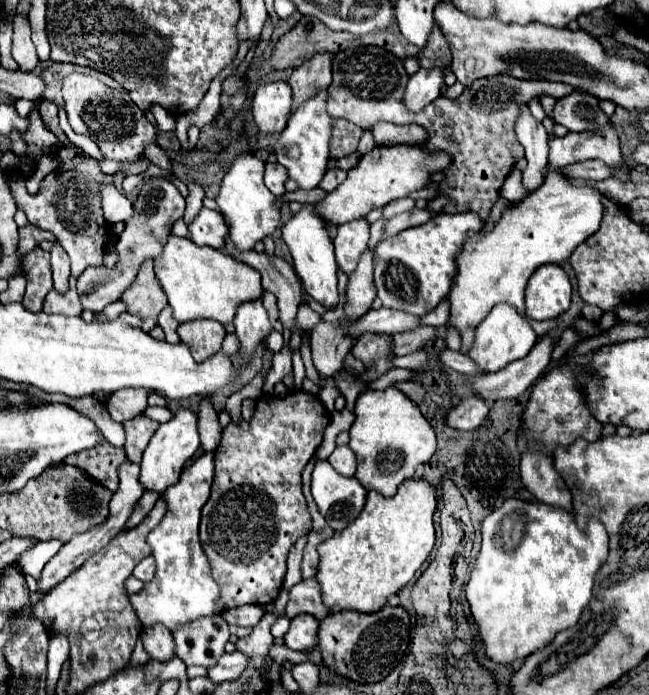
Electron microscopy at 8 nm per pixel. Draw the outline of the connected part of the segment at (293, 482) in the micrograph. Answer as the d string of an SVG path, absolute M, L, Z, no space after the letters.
M289 391L285 397L263 395L257 399L255 411L249 419L249 429L243 429L233 421L223 429L221 443L215 451L213 489L209 501L203 507L199 529L201 543L205 543L203 551L211 563L213 577L221 585L221 597L217 601L219 613L249 603L267 605L277 599L287 573L289 549L311 529L311 517L301 493L301 471L321 445L327 425L329 415L315 395L305 391Z

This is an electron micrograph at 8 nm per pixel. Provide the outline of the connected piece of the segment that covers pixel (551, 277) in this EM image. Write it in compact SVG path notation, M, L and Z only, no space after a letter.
M559 265L539 267L527 285L525 315L535 321L555 319L571 305L571 281Z

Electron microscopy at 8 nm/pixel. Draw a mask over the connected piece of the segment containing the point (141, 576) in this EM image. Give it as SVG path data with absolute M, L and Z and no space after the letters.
M151 555L145 557L145 559L141 559L141 561L137 563L135 571L133 571L133 575L135 575L139 581L143 581L143 583L151 581L151 579L153 579L153 573L155 573L155 559L153 559Z

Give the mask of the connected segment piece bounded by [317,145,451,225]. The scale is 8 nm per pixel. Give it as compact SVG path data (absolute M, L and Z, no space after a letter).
M377 145L361 157L361 161L349 171L347 179L331 191L323 203L317 203L317 209L327 223L335 225L365 217L375 207L385 207L393 199L409 197L409 193L423 189L431 183L431 175L443 171L447 163L451 163L451 157L445 151L427 153L421 145Z

